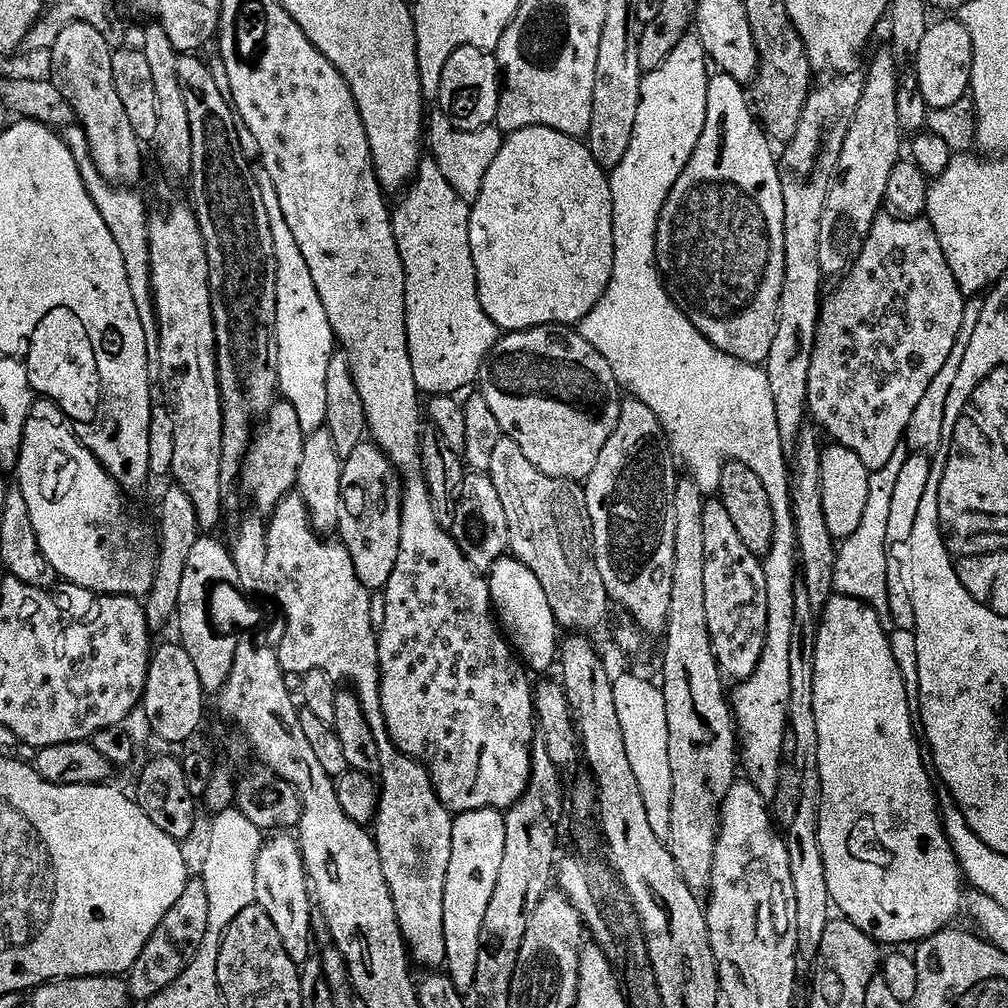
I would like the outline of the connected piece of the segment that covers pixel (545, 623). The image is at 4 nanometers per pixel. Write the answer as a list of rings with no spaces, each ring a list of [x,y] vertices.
[[[505,554],[499,560],[495,560],[489,572],[492,573],[487,573],[486,579],[494,615],[508,643],[519,653],[523,663],[533,673],[551,673],[548,671],[551,668],[553,671],[558,660],[558,625],[554,618],[554,610],[550,610],[550,601],[546,599],[546,592],[542,590],[542,582],[534,578],[530,566],[526,566],[511,554]]]

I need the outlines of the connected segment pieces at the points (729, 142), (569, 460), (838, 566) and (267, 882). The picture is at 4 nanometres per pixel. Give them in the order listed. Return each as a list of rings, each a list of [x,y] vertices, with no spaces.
[[[716,74],[708,81],[708,101],[706,102],[706,126],[702,130],[702,138],[698,138],[698,146],[672,193],[668,196],[666,206],[660,215],[660,221],[654,226],[656,233],[656,265],[665,280],[670,298],[676,303],[686,318],[696,327],[705,338],[718,350],[728,356],[738,358],[747,364],[763,365],[770,354],[770,346],[774,346],[776,333],[776,315],[780,313],[780,295],[784,289],[784,207],[782,206],[782,182],[777,157],[772,157],[773,145],[765,131],[760,127],[753,109],[750,107],[749,97],[745,87],[734,78],[723,74]]]
[[[547,324],[525,332],[509,332],[501,335],[497,339],[496,345],[492,347],[492,351],[488,353],[484,365],[478,373],[478,395],[484,399],[486,406],[490,406],[490,414],[494,414],[501,433],[507,439],[518,442],[518,450],[522,450],[522,454],[526,454],[526,458],[530,458],[530,462],[535,468],[542,470],[542,474],[546,474],[550,478],[577,482],[587,481],[589,474],[594,470],[594,466],[598,462],[598,454],[602,454],[602,446],[606,446],[610,434],[616,428],[622,403],[622,392],[616,383],[610,362],[606,362],[606,358],[602,358],[602,354],[598,354],[598,350],[594,350],[594,346],[590,346],[590,342],[581,338],[579,331],[562,324]]]
[[[897,458],[886,462],[870,475],[870,498],[866,498],[866,510],[862,522],[854,534],[839,545],[836,562],[832,565],[832,586],[839,595],[849,596],[877,610],[888,607],[890,599],[890,575],[888,576],[888,535],[890,529],[890,498],[894,498],[894,485],[902,474],[904,460]]]
[[[276,834],[265,839],[256,859],[254,886],[256,887],[256,903],[270,914],[270,922],[278,930],[278,938],[282,938],[282,946],[286,954],[297,966],[313,959],[312,952],[312,908],[314,912],[314,896],[310,891],[308,873],[304,870],[304,856],[300,852],[300,842],[292,834]]]

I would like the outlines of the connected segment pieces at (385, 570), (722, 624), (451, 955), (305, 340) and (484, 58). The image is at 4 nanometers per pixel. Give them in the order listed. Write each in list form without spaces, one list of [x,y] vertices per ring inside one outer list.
[[[372,442],[359,444],[343,461],[343,466],[338,536],[354,562],[360,581],[369,590],[383,590],[390,582],[390,574],[394,574],[400,549],[402,500],[388,489],[388,484],[397,483],[398,473],[392,461]]]
[[[719,498],[705,499],[702,526],[706,534],[706,622],[712,649],[721,673],[729,681],[743,682],[754,674],[768,633],[764,565],[761,557],[746,550],[746,542],[738,538],[738,530]]]
[[[483,808],[473,812],[459,813],[452,821],[452,849],[450,850],[450,870],[446,874],[446,894],[444,895],[444,925],[446,926],[446,974],[461,990],[471,989],[476,982],[478,970],[478,946],[482,938],[482,921],[494,895],[498,873],[502,866],[502,850],[506,850],[505,813],[494,808]]]
[[[278,210],[267,213],[270,218],[270,238],[272,239],[272,259],[274,261],[274,279],[276,282],[276,322],[274,325],[274,355],[276,357],[276,378],[278,392],[281,397],[285,396],[287,407],[294,410],[297,415],[298,426],[302,426],[304,433],[316,432],[326,424],[326,370],[330,366],[330,358],[334,351],[334,337],[330,318],[326,318],[326,306],[322,306],[322,298],[318,298],[318,289],[314,287],[314,278],[310,278],[310,266],[306,266],[306,258],[302,258],[302,250],[298,250],[298,242],[294,242],[294,234],[290,234],[290,226],[286,226],[286,218]]]
[[[462,46],[454,50],[454,54],[450,54],[442,70],[442,78],[438,85],[439,111],[455,128],[463,132],[473,132],[495,125],[501,87],[502,73],[496,65],[495,55],[474,46]]]

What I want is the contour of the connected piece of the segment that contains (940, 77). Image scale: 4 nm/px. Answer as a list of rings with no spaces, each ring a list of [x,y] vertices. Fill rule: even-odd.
[[[944,18],[941,24],[933,23],[929,27],[915,58],[915,70],[918,86],[929,109],[954,106],[954,102],[969,95],[972,83],[972,43],[970,34],[959,19]]]

